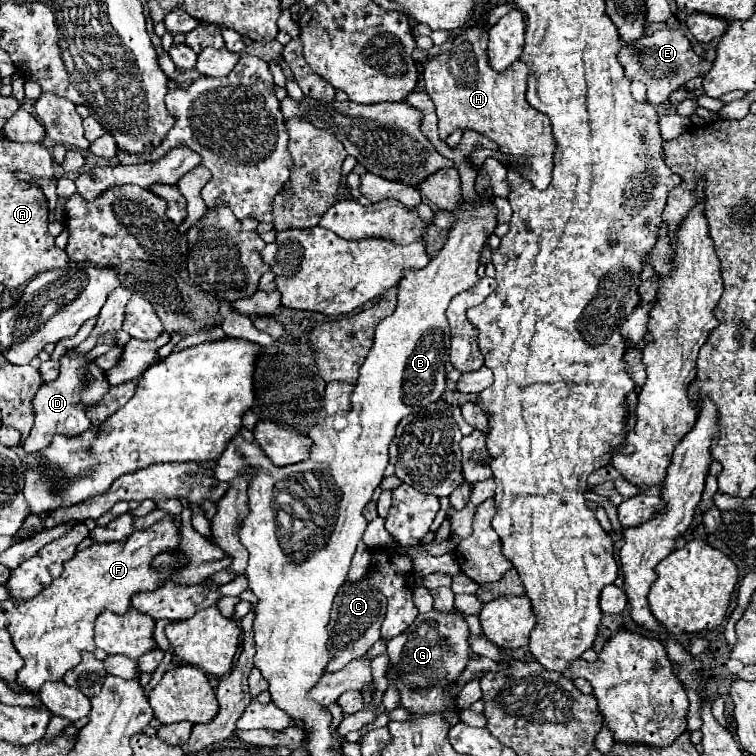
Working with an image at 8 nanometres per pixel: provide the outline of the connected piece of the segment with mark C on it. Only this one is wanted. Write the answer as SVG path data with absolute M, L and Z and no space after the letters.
M365 579L355 581L355 583L345 583L341 585L341 593L337 593L333 601L333 611L331 611L331 621L327 625L331 637L329 637L329 651L331 659L327 665L327 673L333 673L337 669L343 669L347 663L363 657L377 639L381 639L381 623L385 619L387 611L387 601L385 595L373 585L367 585Z

